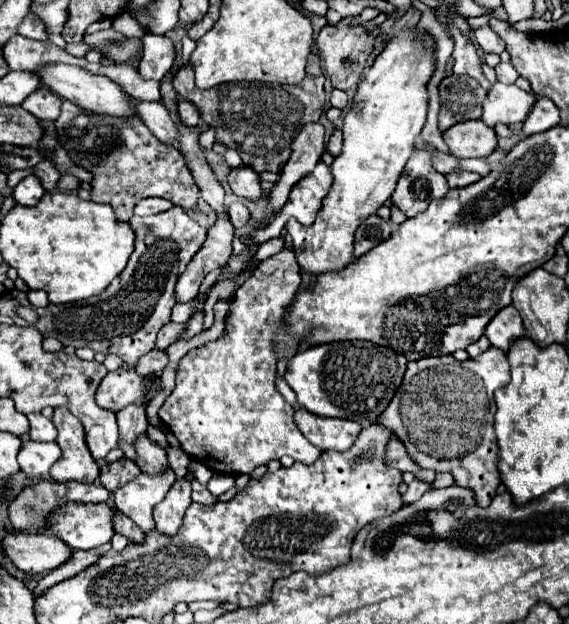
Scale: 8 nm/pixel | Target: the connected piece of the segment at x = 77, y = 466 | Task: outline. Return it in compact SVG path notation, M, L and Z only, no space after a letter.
M54 408L52 422L58 430L56 442L62 448L62 456L50 468L50 476L56 482L84 482L92 484L98 478L98 464L90 456L90 450L84 442L82 422L70 414L66 408Z

